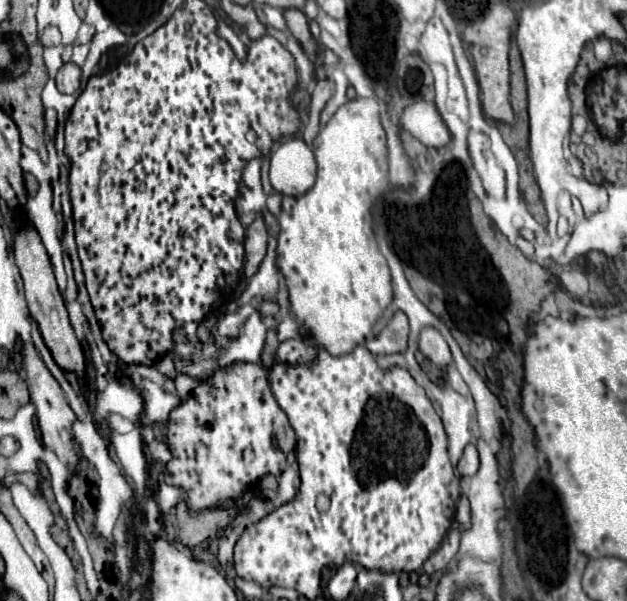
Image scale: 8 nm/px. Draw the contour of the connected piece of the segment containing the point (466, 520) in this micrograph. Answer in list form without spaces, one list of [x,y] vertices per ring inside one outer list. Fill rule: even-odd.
[[[464,494],[461,496],[458,502],[457,510],[455,513],[455,519],[459,524],[460,532],[470,527],[471,511],[469,501]]]

